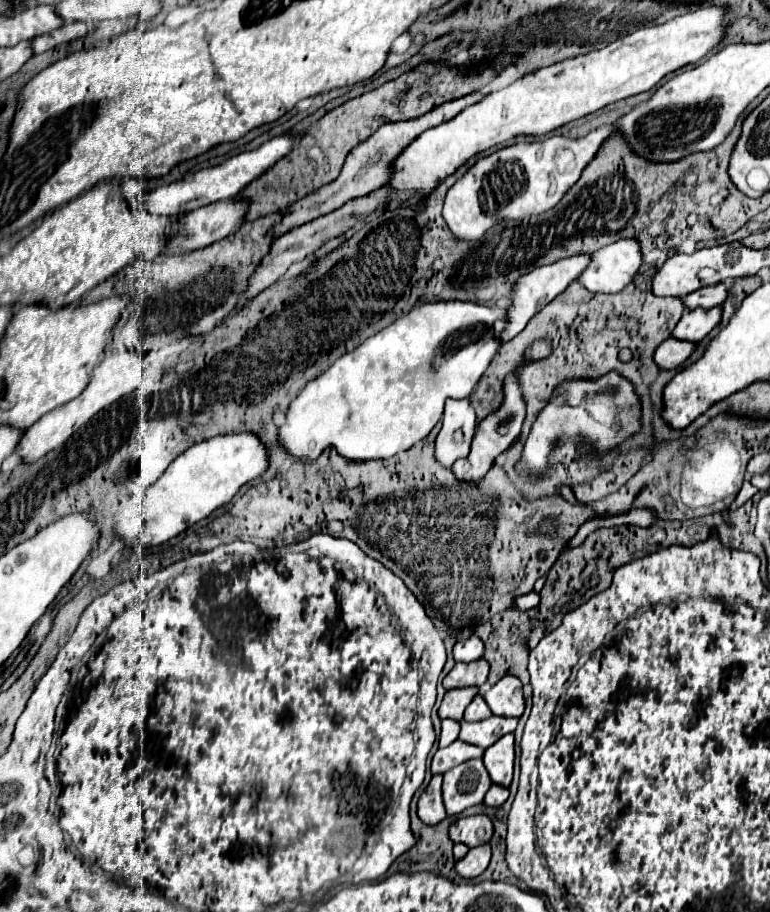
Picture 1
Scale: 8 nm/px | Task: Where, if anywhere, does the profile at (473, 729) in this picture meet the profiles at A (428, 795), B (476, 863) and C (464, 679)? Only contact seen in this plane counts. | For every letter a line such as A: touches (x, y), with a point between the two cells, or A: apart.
A: apart
B: apart
C: apart

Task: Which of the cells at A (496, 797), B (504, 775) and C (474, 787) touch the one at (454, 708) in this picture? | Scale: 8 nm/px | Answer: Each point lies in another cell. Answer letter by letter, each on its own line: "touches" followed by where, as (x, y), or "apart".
A: apart
B: apart
C: apart

